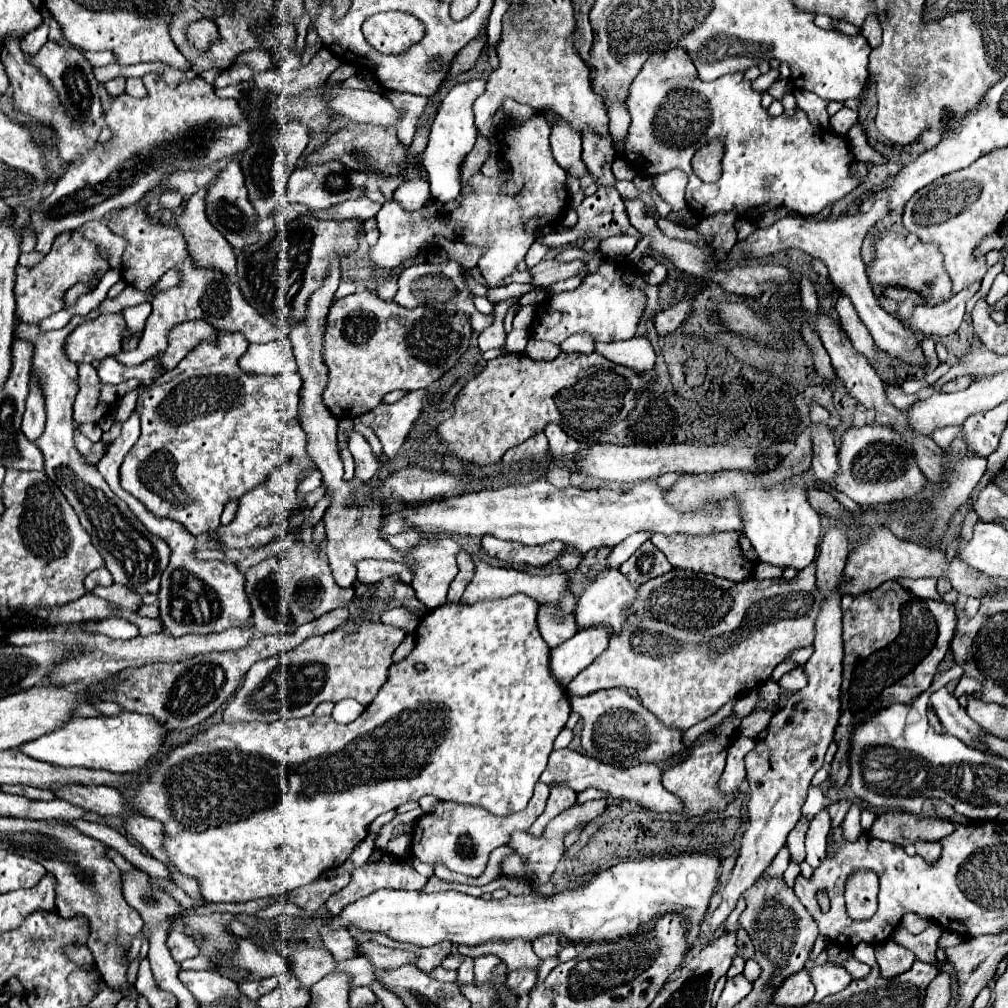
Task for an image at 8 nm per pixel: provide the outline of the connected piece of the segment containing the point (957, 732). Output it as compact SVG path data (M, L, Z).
M945 687L931 693L931 705L949 735L961 739L965 745L969 745L973 749L979 749L989 755L997 755L983 741L983 737L987 737L989 733L967 715L967 711L957 703L957 699L953 695L949 695L949 691Z

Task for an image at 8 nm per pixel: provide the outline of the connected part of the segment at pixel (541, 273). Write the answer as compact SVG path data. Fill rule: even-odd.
M543 259L539 265L535 265L531 269L531 275L533 275L533 285L551 285L559 279L569 279L569 277L575 277L581 273L581 269L585 269L587 263L577 259L577 261L557 261L557 259Z

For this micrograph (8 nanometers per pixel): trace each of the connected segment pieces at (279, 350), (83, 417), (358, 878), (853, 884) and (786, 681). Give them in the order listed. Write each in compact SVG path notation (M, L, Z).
M271 341L271 343L251 343L247 347L247 351L241 357L241 369L249 375L281 375L283 371L297 371L295 365L295 357L293 357L293 349L287 343L279 343L279 341Z
M79 363L79 393L75 399L75 423L99 421L127 391L139 385L137 379L119 385L103 385L89 363Z
M375 851L375 853L369 857L369 861L367 861L365 865L357 867L357 869L351 873L351 881L349 881L349 885L343 887L341 891L333 893L333 895L327 899L325 907L327 907L333 915L339 915L349 903L355 903L357 899L361 899L361 897L365 897L365 895L371 895L373 891L379 891L379 889L423 891L425 883L427 883L427 879L425 879L423 875L419 875L415 869L411 869L411 867L407 865L405 859L395 857L395 855L389 855L389 853L385 853L385 851Z
M857 871L845 888L847 914L851 919L869 919L877 909L877 875Z
M797 667L789 673L785 673L781 679L779 679L779 685L785 687L785 689L791 689L791 691L799 691L807 685L807 675L803 671L803 667Z

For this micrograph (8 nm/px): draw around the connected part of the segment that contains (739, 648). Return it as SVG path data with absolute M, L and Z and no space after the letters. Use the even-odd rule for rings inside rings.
M817 561L797 571L791 579L777 577L757 581L749 577L739 583L717 575L671 569L641 587L641 597L637 599L637 605L633 605L633 613L629 613L621 637L613 635L609 649L569 683L569 693L589 695L615 685L635 689L641 703L665 725L689 729L717 713L733 697L741 697L749 689L769 681L773 669L793 649L813 645L821 601L823 593L817 589Z

